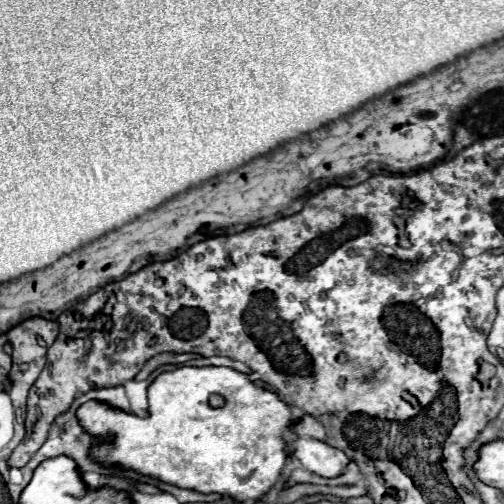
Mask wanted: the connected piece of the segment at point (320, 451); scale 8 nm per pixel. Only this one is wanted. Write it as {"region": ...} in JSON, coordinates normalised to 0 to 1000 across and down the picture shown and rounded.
{"region":[[[587,869],[579,877],[579,897],[607,933],[643,948],[675,944],[694,917],[679,893],[619,869]]]}

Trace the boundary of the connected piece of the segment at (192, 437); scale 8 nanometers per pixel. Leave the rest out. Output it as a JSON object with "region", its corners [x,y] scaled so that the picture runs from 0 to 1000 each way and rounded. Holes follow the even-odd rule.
{"region":[[[349,730],[341,738],[317,742],[306,762],[294,770],[298,825],[278,829],[270,821],[250,821],[238,813],[222,813],[198,798],[175,798],[155,810],[155,829],[163,845],[190,865],[206,865],[222,857],[230,873],[222,881],[190,881],[183,889],[183,905],[206,921],[234,921],[242,929],[266,929],[278,940],[302,944],[310,952],[381,968],[405,980],[429,976],[437,984],[460,984],[468,996],[484,992],[516,992],[544,968],[552,956],[567,956],[567,913],[575,905],[575,881],[567,877],[567,857],[579,853],[595,825],[571,806],[548,778],[536,778],[496,754],[492,742],[468,738],[460,730]],[[421,782],[440,782],[448,790],[444,810],[421,810],[413,790]]]}

